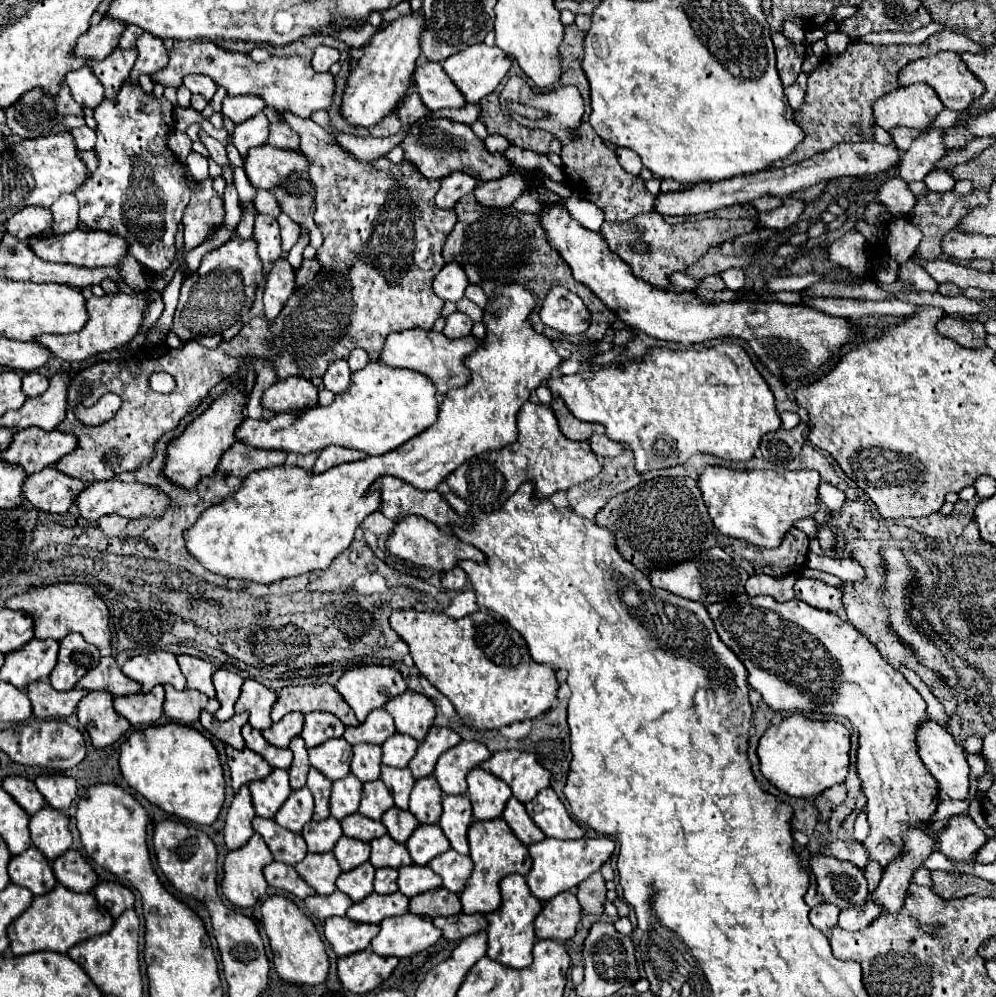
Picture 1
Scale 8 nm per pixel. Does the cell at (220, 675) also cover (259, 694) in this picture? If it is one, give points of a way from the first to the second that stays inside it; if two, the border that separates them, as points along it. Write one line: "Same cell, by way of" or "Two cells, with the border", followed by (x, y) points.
Two cells, with the border (235, 713), (235, 705), (238, 701), (242, 684), (245, 682), (245, 680)

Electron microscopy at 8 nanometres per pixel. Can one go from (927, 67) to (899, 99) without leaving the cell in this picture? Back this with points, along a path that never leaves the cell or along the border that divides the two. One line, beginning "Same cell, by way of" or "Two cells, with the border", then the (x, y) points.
Two cells, with the border (899, 87), (908, 87), (919, 83), (928, 84), (928, 86), (931, 86), (936, 91), (945, 107)

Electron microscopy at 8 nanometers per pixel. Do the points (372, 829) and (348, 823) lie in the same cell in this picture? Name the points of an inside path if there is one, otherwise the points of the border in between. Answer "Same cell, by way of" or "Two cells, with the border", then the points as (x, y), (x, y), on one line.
Same cell, by way of (372, 828)

